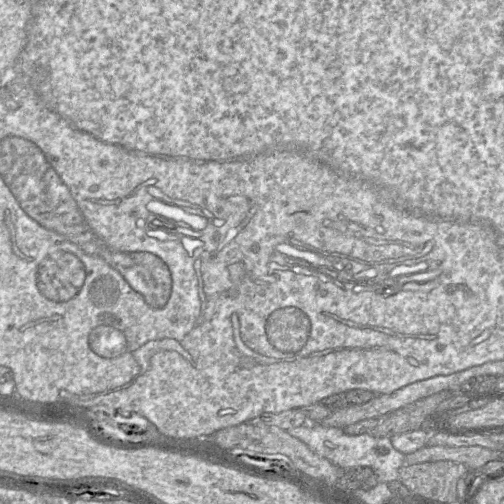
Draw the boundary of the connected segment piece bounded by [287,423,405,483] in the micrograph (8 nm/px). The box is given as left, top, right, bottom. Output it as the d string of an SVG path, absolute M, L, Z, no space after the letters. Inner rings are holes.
M306 423L287 431L304 442L314 453L343 470L370 467L378 477L378 483L398 480L399 470L405 464L405 455L393 447L391 437L377 437L371 433L350 435L342 428L324 427L315 423Z

